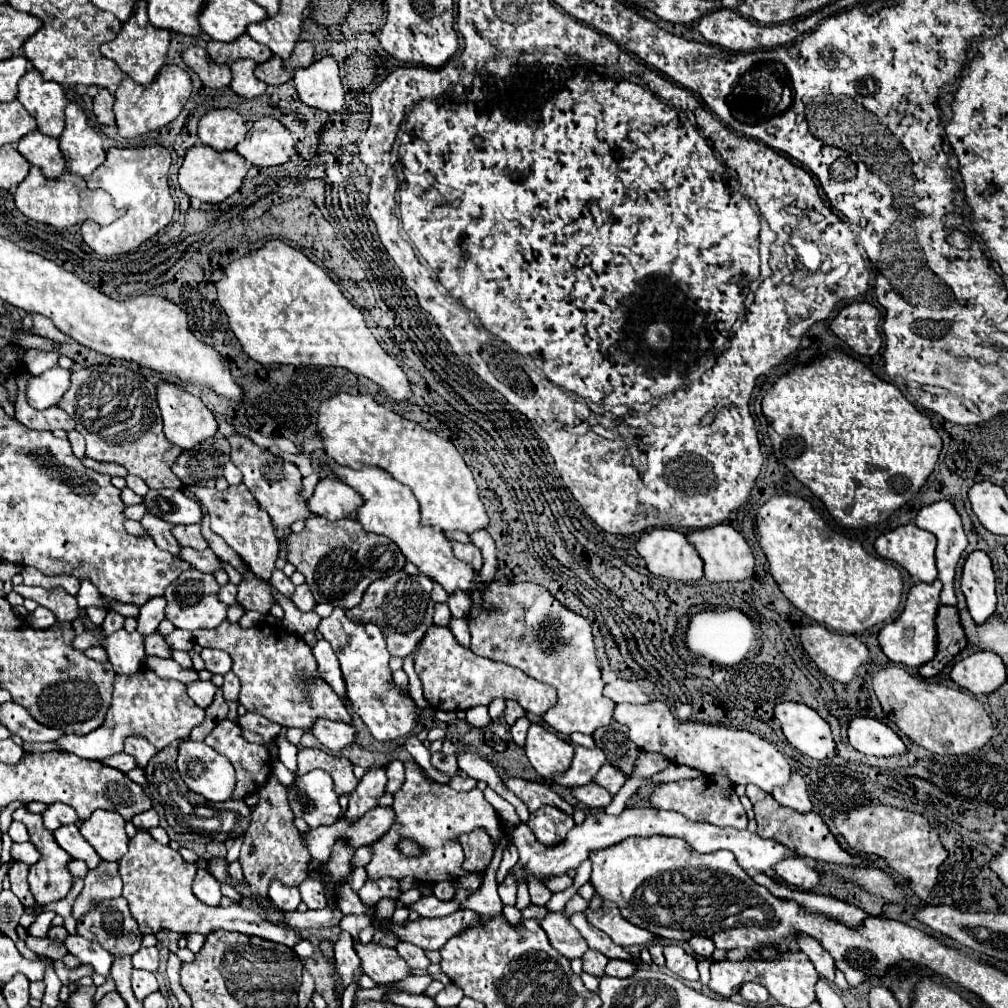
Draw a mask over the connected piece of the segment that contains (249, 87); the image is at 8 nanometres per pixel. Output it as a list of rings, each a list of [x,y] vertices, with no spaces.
[[[241,59],[241,61],[235,61],[231,63],[231,71],[233,71],[233,81],[231,81],[231,89],[241,95],[241,97],[259,97],[265,93],[267,85],[263,81],[259,81],[255,77],[255,61],[249,61],[249,59]]]

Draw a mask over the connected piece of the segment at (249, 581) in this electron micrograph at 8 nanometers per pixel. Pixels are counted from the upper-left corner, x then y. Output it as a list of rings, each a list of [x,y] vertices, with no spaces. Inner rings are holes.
[[[251,573],[243,577],[243,583],[237,591],[237,601],[245,607],[245,611],[259,611],[263,615],[269,613],[269,607],[275,603],[267,583],[259,577],[253,577]]]

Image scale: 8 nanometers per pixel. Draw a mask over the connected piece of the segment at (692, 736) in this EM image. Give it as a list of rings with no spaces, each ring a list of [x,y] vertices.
[[[651,701],[645,705],[621,703],[615,705],[613,719],[627,725],[629,739],[643,751],[655,751],[665,755],[677,765],[687,765],[699,769],[701,773],[719,773],[721,769],[735,785],[757,785],[763,791],[771,793],[777,785],[785,785],[791,777],[791,767],[779,749],[749,733],[739,729],[727,729],[721,725],[703,725],[703,723],[681,723],[673,717],[669,707],[663,701]]]

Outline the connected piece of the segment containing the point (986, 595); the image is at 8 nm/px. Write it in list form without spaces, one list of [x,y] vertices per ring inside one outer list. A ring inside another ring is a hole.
[[[973,551],[963,567],[961,591],[967,599],[967,609],[977,625],[983,625],[997,607],[995,595],[995,573],[991,559],[985,551]]]

